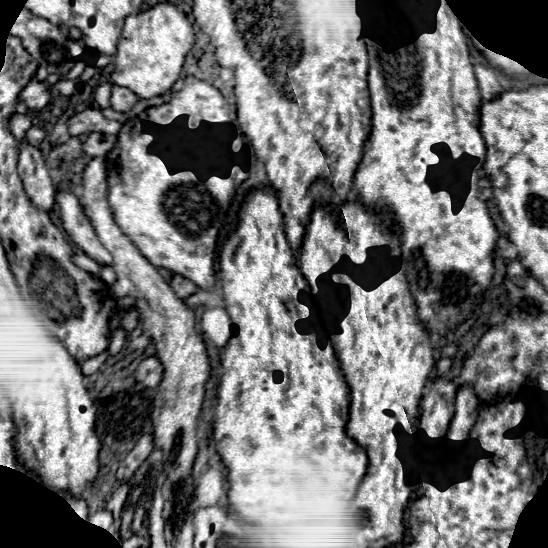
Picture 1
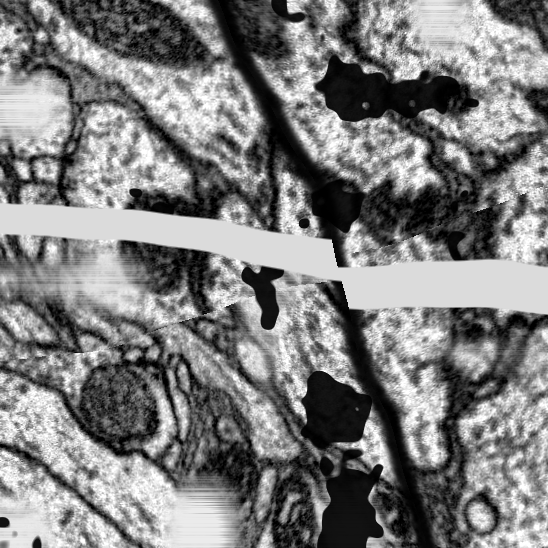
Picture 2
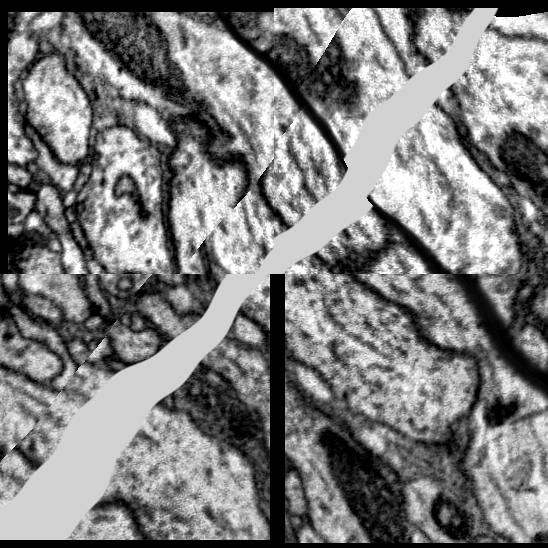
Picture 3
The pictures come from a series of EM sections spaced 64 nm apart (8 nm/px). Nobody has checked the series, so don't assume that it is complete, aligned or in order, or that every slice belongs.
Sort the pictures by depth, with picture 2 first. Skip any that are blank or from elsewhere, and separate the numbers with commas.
2, 1, 3

